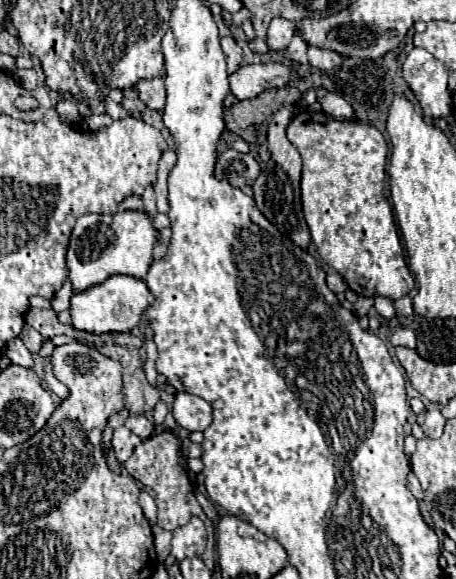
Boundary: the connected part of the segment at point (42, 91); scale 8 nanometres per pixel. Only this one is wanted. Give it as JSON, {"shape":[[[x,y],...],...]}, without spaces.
{"shape":[[[39,86],[39,88],[35,88],[35,90],[33,90],[33,98],[39,102],[39,108],[41,108],[41,110],[47,110],[47,108],[51,108],[49,92],[47,92],[47,88],[45,88],[45,86]]]}

